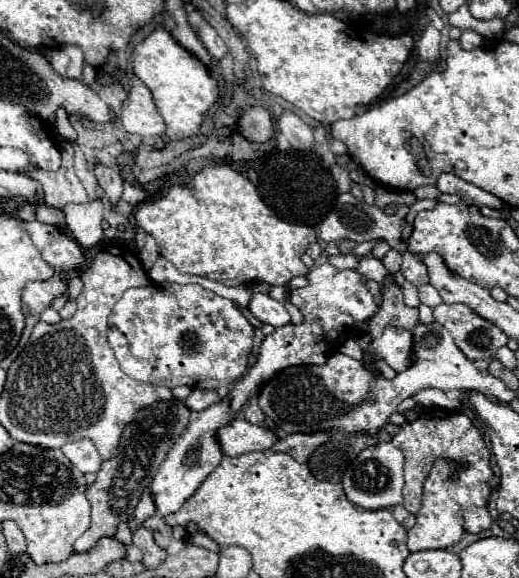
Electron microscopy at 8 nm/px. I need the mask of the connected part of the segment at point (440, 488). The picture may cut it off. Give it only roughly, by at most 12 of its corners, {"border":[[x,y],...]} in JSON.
{"border":[[437,460],[423,484],[407,548],[449,548],[463,538],[461,506],[447,494],[457,464]]}

